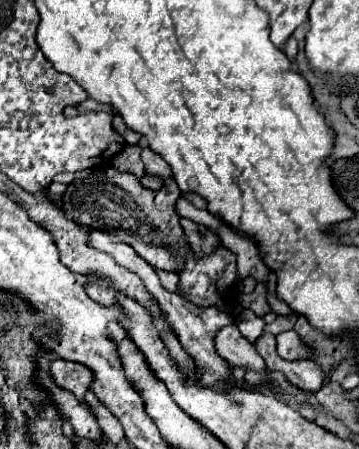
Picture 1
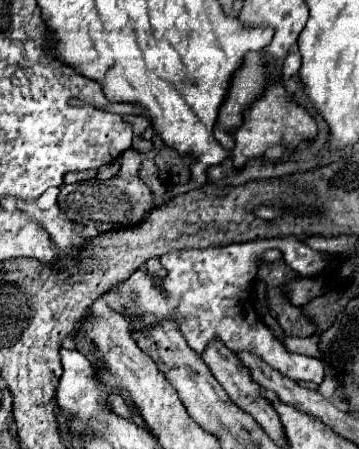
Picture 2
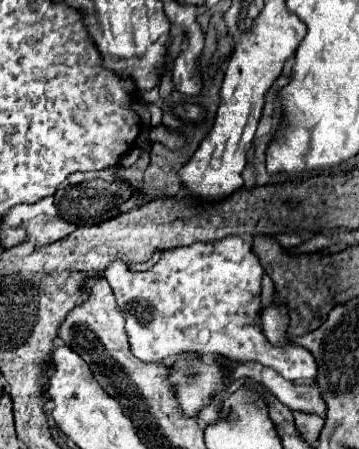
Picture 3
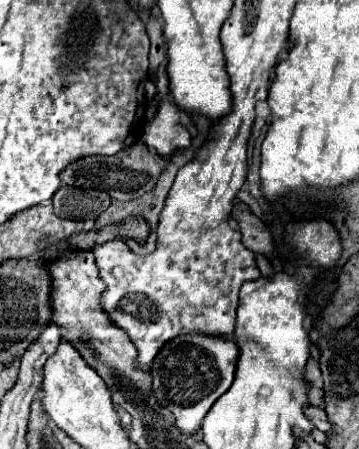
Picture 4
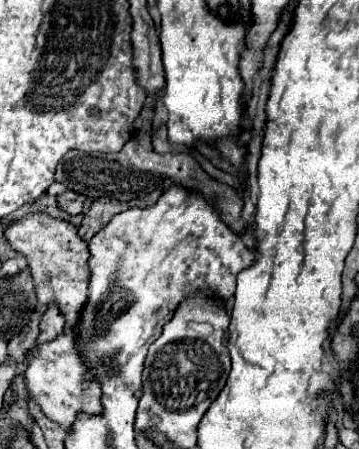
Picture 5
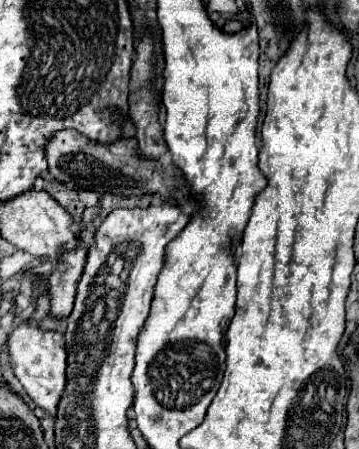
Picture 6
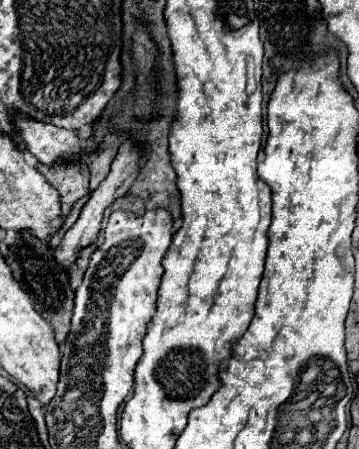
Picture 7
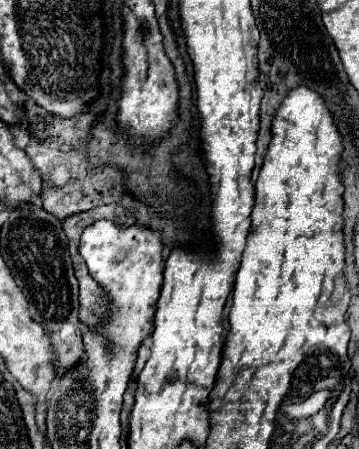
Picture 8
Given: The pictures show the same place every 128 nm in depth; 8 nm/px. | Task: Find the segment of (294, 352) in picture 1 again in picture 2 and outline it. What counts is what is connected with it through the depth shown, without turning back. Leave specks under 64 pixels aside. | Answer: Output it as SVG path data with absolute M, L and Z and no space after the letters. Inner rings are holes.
M318 336L286 338L286 340L284 340L284 346L286 346L290 352L298 352L298 354L306 354L306 356L316 356L316 358L320 358L320 354L318 354Z

